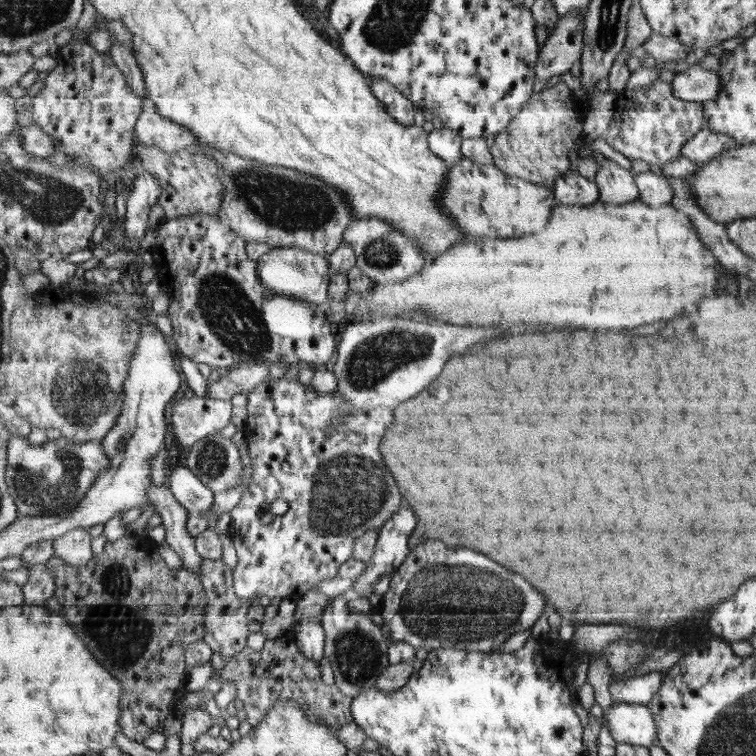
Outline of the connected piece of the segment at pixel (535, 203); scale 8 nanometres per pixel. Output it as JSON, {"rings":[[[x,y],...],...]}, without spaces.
{"rings":[[[467,157],[450,167],[448,182],[440,203],[466,234],[466,238],[493,239],[521,238],[527,234],[541,232],[551,220],[556,205],[554,189],[511,176],[493,164],[481,164]]]}

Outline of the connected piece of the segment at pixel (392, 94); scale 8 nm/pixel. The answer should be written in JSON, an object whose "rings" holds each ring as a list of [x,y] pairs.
{"rings":[[[375,79],[371,81],[371,85],[376,97],[384,102],[389,114],[392,114],[397,122],[405,126],[416,124],[417,106],[406,94],[387,79]]]}

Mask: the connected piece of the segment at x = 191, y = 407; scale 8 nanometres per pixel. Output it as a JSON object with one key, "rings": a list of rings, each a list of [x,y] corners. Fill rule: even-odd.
{"rings":[[[181,398],[171,408],[170,419],[175,440],[183,450],[191,450],[195,441],[219,434],[229,422],[234,422],[233,404],[229,400]]]}

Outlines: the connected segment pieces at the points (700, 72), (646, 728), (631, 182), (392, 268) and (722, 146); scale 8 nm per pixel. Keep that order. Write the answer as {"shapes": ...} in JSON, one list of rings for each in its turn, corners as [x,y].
{"shapes":[[[[696,63],[693,66],[685,67],[683,65],[676,65],[674,77],[671,78],[674,93],[682,99],[689,102],[707,102],[708,100],[715,101],[720,92],[722,92],[722,78],[717,71],[706,70],[699,67]]],[[[617,703],[606,711],[609,732],[615,742],[650,747],[658,742],[658,726],[648,705]]],[[[605,158],[595,176],[595,184],[601,190],[601,200],[618,205],[636,201],[641,189],[635,182],[633,173],[630,169],[619,166],[617,162]]],[[[355,218],[345,230],[343,239],[355,249],[358,260],[356,266],[374,283],[404,281],[421,272],[431,262],[412,236],[400,232],[400,228],[394,228],[390,222],[380,218]]],[[[706,125],[684,146],[682,154],[699,166],[720,157],[725,151],[737,148],[739,145],[735,138],[713,131]]]]}

